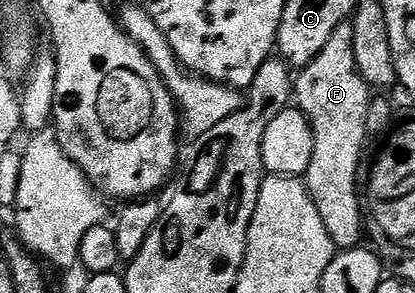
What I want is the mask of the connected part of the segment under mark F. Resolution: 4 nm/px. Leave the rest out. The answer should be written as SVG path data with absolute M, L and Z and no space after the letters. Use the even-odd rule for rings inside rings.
M349 22L336 26L324 50L312 58L307 68L297 73L292 96L298 111L308 118L314 135L312 162L308 162L304 177L312 202L316 202L316 210L320 210L320 219L328 229L328 238L332 238L335 249L359 247L364 240L364 204L360 199L358 163L362 160L362 147L368 141L365 123L372 89L356 70L356 50L352 50Z

